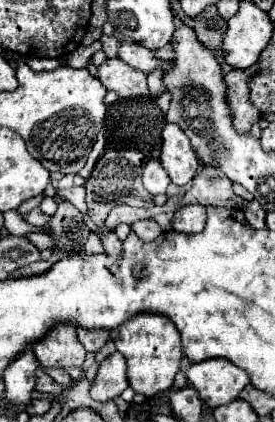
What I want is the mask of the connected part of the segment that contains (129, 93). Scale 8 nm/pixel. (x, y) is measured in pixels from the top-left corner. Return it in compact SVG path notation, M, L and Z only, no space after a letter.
M106 59L98 67L98 79L102 85L110 91L114 91L118 97L152 97L158 99L156 95L150 93L146 87L146 73L132 69L120 59Z

